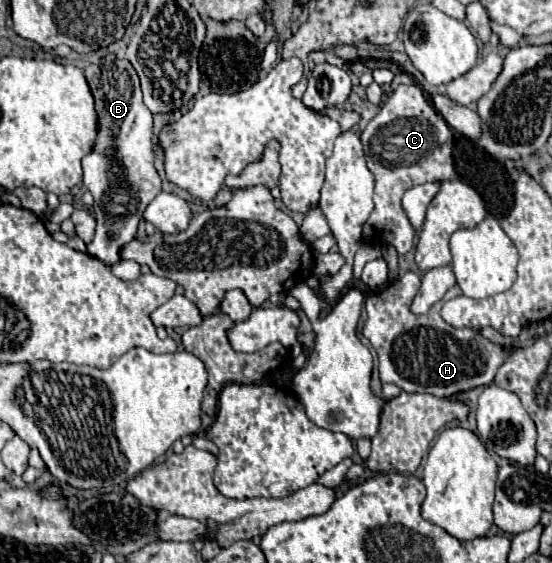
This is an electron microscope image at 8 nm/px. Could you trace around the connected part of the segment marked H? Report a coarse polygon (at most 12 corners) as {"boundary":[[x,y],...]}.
{"boundary":[[420,276],[366,298],[380,380],[440,398],[492,384],[510,356],[410,312]]}

